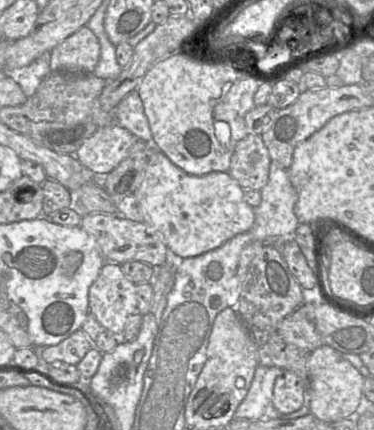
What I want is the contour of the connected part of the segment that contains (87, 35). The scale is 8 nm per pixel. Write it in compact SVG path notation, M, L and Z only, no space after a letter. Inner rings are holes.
M87 26L81 27L50 51L51 71L93 73L101 55L98 38Z

